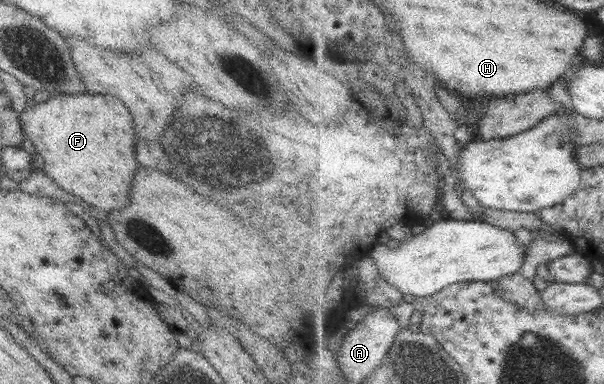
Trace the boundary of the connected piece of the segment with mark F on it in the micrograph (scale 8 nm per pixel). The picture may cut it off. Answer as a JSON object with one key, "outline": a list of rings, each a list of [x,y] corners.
{"outline":[[[52,94],[48,100],[25,107],[18,120],[22,133],[43,159],[43,172],[59,188],[91,207],[119,210],[129,204],[129,186],[138,163],[133,150],[137,140],[128,109],[117,97],[105,94]]]}

